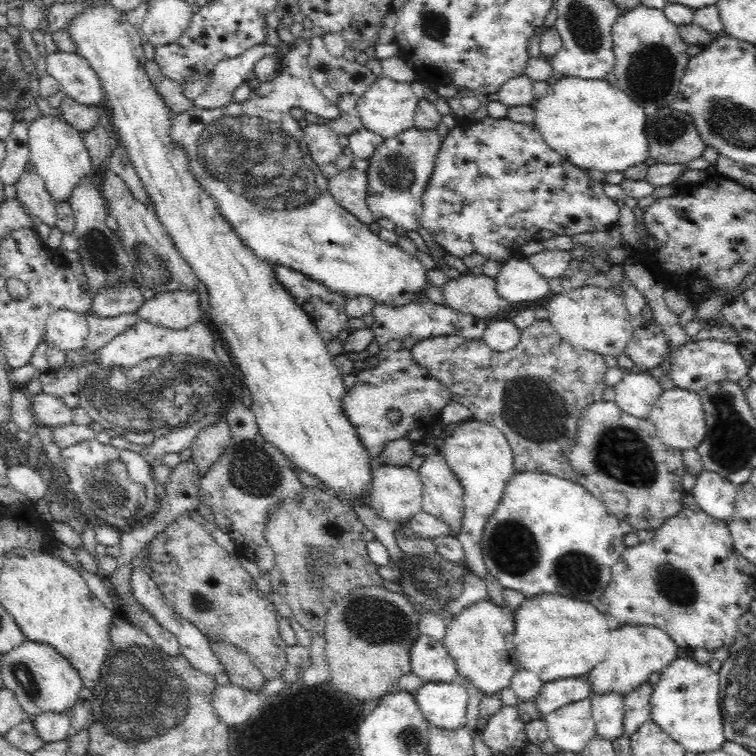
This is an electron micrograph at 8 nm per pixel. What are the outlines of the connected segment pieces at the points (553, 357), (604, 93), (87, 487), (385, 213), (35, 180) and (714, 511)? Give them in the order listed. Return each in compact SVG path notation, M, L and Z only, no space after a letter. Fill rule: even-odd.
M534 320L528 328L521 330L518 344L506 352L492 350L483 339L451 336L421 340L411 348L411 355L420 368L448 388L454 402L468 408L474 421L488 422L506 434L512 446L516 473L554 474L575 481L569 457L578 438L580 415L590 404L601 401L606 388L607 366L602 355L574 348L556 332L549 320Z
M562 77L547 89L546 96L539 98L534 108L533 125L543 136L546 144L582 170L600 172L624 172L627 168L645 162L649 156L646 140L644 110L638 108L622 90L612 88L607 80L584 80Z
M98 440L78 442L61 453L73 496L112 527L130 528L138 520L146 521L159 508L160 500L154 493L151 471L138 453L100 444Z
M410 126L392 138L383 139L376 146L372 156L367 158L364 171L368 179L365 200L375 220L388 218L401 232L418 231L423 213L421 199L432 176L442 141L436 128Z
M36 171L23 173L14 185L16 198L22 203L27 212L38 218L40 222L54 227L57 221L57 203L50 197L44 181L36 174Z
M703 471L690 491L697 508L725 524L735 516L736 487L716 472Z

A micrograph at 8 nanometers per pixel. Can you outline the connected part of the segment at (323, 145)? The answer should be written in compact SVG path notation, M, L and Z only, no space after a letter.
M309 124L303 129L303 135L308 152L319 167L335 163L342 154L338 135L326 125Z

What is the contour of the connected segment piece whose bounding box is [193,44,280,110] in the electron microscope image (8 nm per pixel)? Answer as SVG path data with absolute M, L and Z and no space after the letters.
M262 44L250 48L244 55L220 60L212 71L209 87L193 100L196 108L212 110L231 103L232 92L249 80L256 62L268 56L280 57L277 46Z

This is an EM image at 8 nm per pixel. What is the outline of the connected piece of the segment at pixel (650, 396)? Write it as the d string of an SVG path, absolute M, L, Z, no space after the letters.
M626 371L622 380L613 386L615 404L630 416L646 420L663 390L648 372Z

